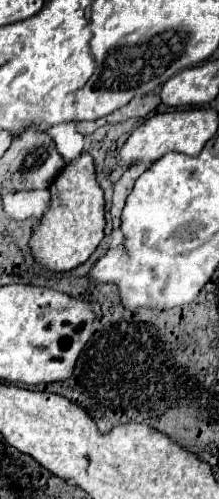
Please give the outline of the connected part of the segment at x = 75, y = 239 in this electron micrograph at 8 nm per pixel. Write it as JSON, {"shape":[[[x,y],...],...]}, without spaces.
{"shape":[[[83,153],[73,163],[65,165],[63,171],[51,185],[51,207],[43,215],[41,225],[35,229],[29,249],[33,259],[49,271],[71,271],[85,263],[103,239],[105,215],[103,215],[103,191],[95,181],[93,157]]]}

